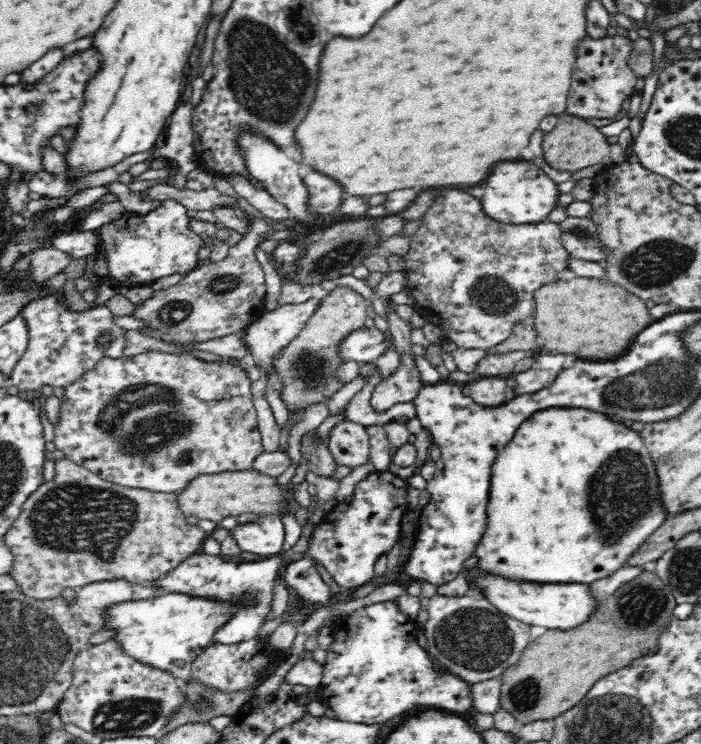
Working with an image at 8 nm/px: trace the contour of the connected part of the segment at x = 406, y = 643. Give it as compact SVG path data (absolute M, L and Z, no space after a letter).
M396 599L360 606L350 614L340 616L340 618L333 622L331 629L332 638L327 649L328 654L325 659L325 663L323 664L322 679L318 686L318 690L315 692L315 698L332 708L337 719L368 726L372 726L372 724L382 725L384 722L388 724L388 720L390 720L390 718L404 714L404 710L412 710L412 708L418 708L418 706L434 706L434 708L444 708L444 710L452 710L452 712L464 712L473 705L471 683L467 683L465 680L462 680L460 677L456 677L452 674L438 677L438 672L436 672L432 667L434 666L434 662L432 662L430 655L424 648L420 647L418 645L418 641L416 641L416 632L418 632L418 630L416 630L416 626L414 626L414 619L409 615L406 615L404 611L400 609Z

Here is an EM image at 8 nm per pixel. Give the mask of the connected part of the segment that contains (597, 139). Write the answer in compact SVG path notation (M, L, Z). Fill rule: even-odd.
M576 115L560 116L554 130L544 134L542 154L546 162L562 172L575 173L587 166L602 162L607 166L627 160L624 148L619 144L608 144L598 129Z

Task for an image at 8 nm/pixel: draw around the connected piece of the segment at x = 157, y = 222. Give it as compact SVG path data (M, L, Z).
M173 200L163 201L161 207L145 215L125 212L118 219L93 230L99 243L97 254L103 254L108 267L107 280L117 289L151 286L158 279L174 274L189 274L202 261L198 252L205 245L200 233L190 227L188 209Z

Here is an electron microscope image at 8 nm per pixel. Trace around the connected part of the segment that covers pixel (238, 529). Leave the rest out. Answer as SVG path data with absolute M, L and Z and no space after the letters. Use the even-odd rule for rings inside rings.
M259 515L254 522L238 523L229 530L231 539L244 551L261 556L272 556L282 550L284 527L281 515Z

